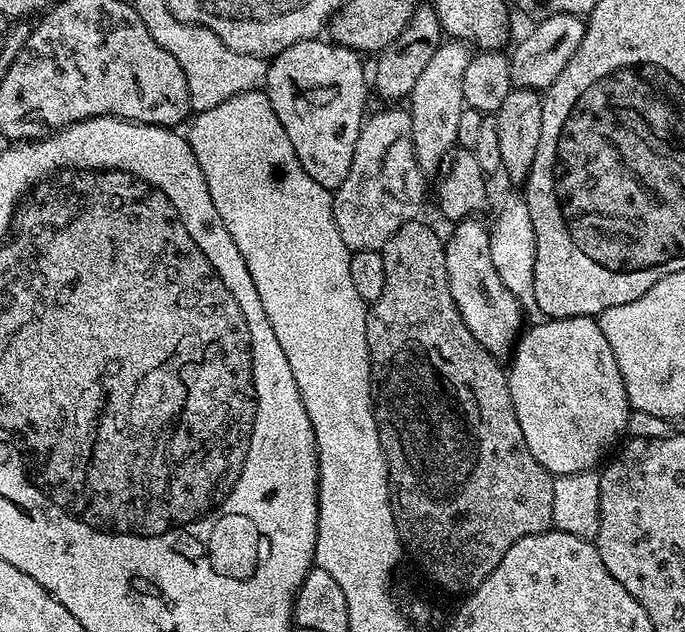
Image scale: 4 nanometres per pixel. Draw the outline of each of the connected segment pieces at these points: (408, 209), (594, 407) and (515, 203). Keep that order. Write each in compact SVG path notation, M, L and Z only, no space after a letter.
M388 106L385 112L376 112L361 123L358 142L354 146L354 158L346 178L334 190L332 213L342 242L352 252L379 250L386 241L406 222L421 215L420 203L424 200L425 173L421 172L412 145L412 113L407 107Z
M569 316L566 319L549 319L534 325L530 330L525 329L517 339L516 347L512 352L512 366L508 368L508 389L511 392L512 405L515 408L515 416L518 418L518 424L522 428L523 438L526 440L527 448L534 455L536 461L553 476L566 476L574 473L589 472L601 463L600 458L619 440L627 431L628 420L632 411L631 404L628 401L625 385L618 370L617 359L614 358L613 348L609 340L600 328L600 323L595 317L591 316Z
M523 195L508 196L496 221L491 221L490 231L490 259L494 261L494 270L498 270L498 278L502 278L502 286L514 294L521 309L526 313L529 321L536 322L541 319L542 313L536 301L534 290L534 262L536 261L536 235L534 222L530 222L530 210Z

